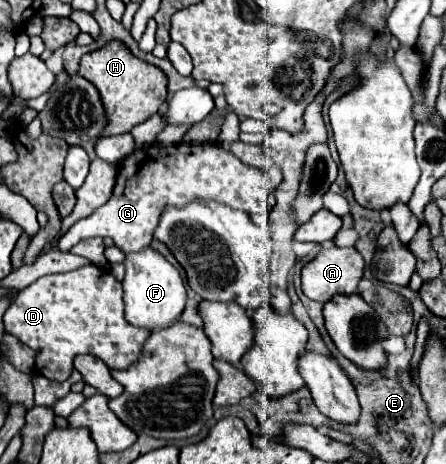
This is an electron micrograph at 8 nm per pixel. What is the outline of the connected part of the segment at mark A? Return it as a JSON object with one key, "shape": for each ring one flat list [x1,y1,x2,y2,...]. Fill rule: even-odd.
{"shape":[[354,248,320,250,320,254,302,268,302,292,310,300,326,304,336,294,356,294,362,274,364,274,364,260]]}

